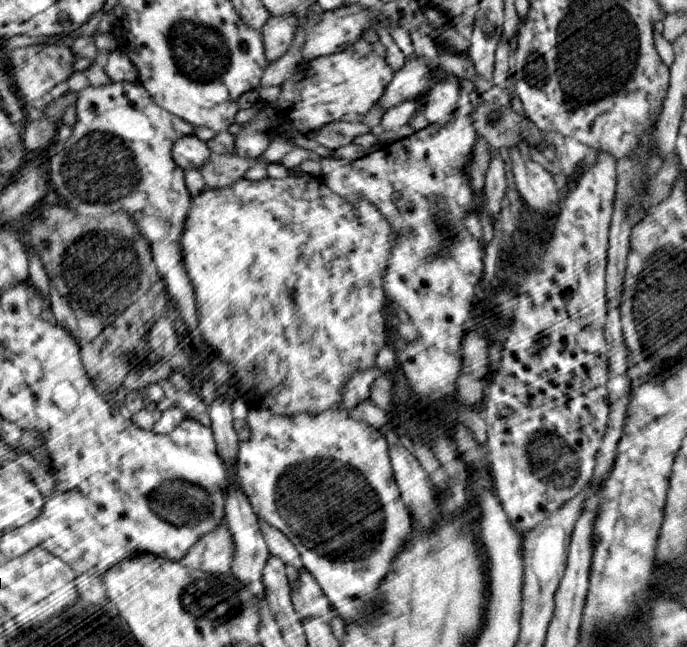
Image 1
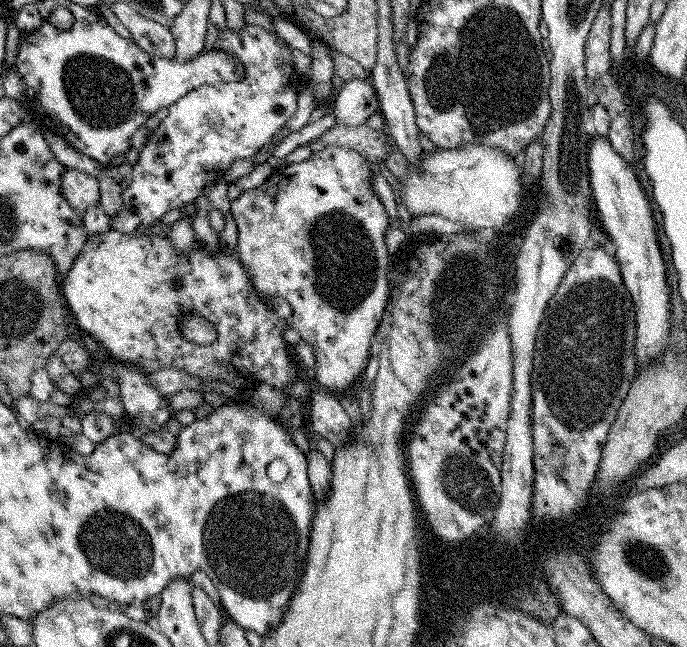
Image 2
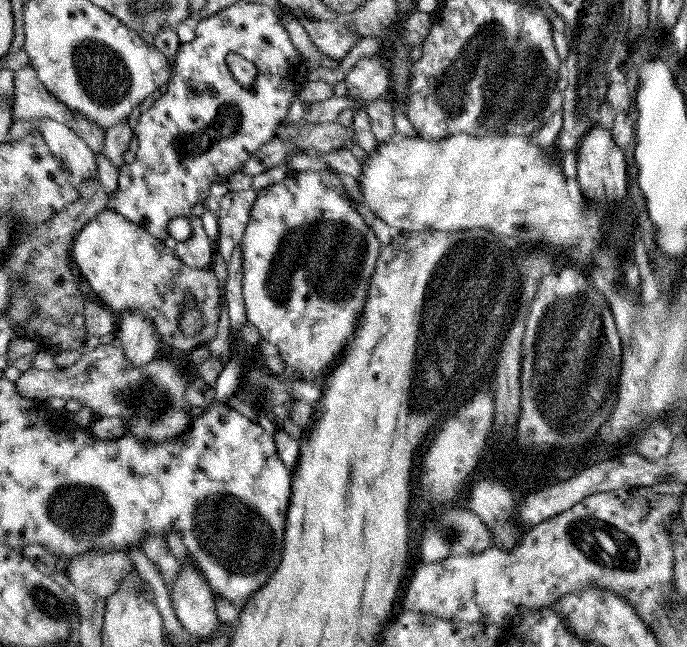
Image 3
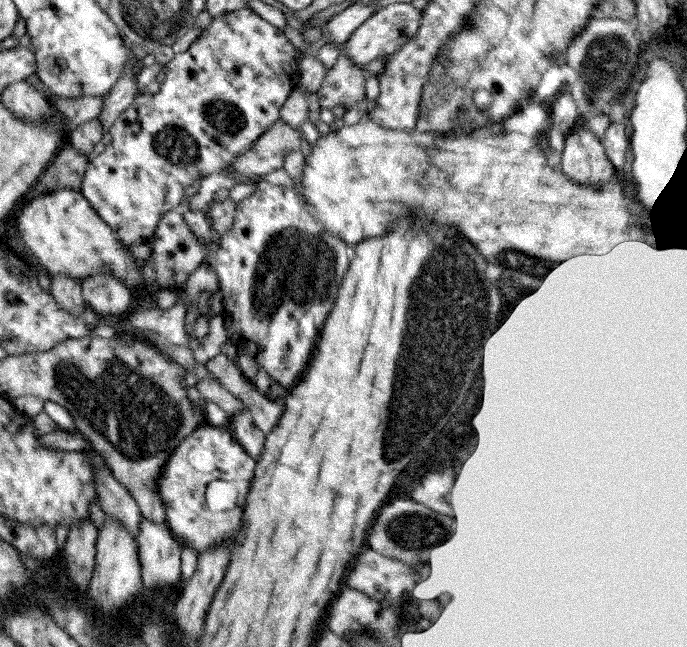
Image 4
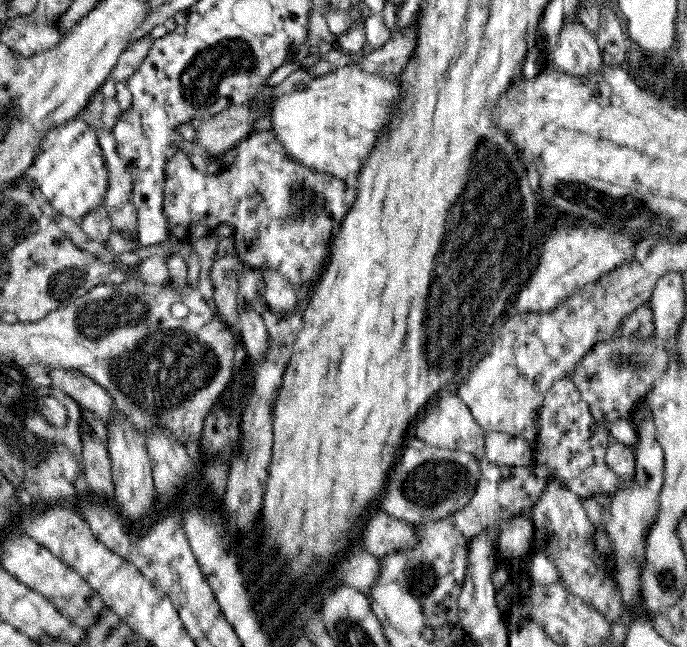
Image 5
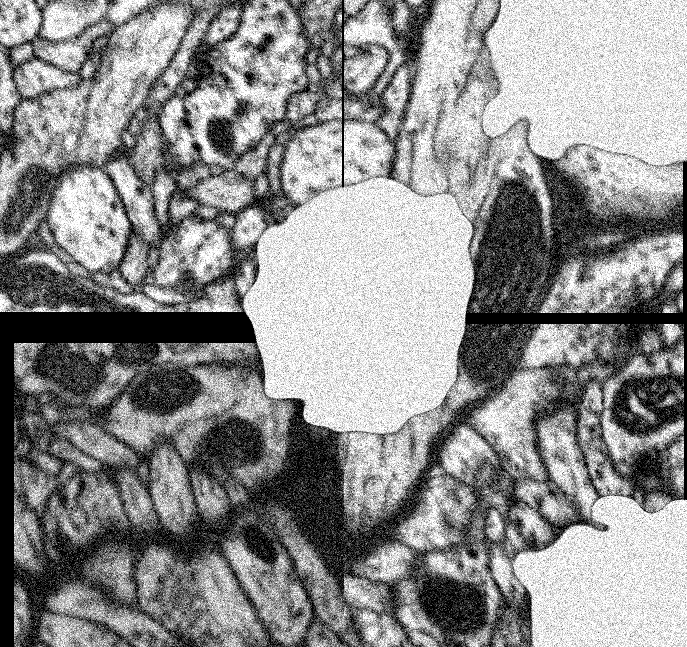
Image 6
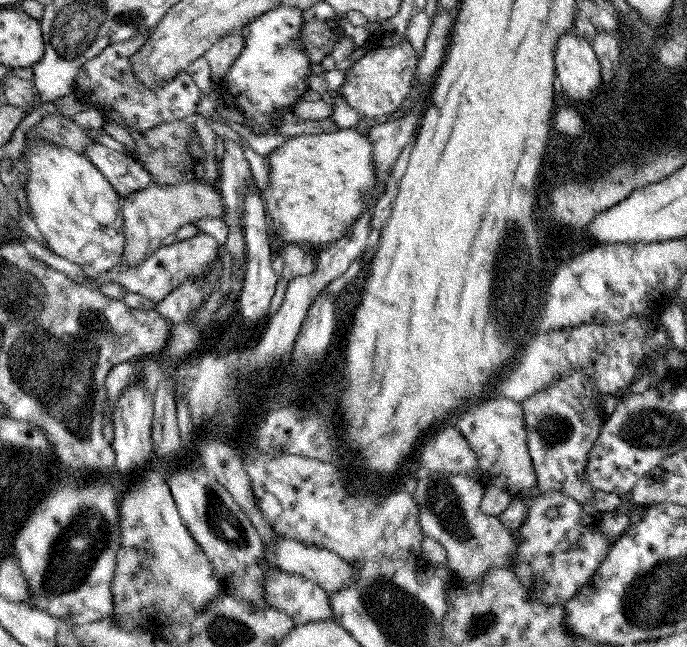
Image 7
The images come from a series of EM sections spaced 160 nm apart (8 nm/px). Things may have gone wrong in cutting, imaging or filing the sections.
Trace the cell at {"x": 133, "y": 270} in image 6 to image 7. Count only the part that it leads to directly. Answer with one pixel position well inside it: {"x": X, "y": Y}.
{"x": 150, "y": 215}

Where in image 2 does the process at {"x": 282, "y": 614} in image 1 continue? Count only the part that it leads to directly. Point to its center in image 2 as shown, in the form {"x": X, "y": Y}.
{"x": 209, "y": 618}

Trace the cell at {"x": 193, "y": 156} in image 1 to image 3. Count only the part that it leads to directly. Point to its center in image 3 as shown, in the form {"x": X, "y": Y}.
{"x": 81, "y": 160}

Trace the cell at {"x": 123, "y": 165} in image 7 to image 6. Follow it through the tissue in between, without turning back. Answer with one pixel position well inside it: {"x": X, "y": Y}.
{"x": 137, "y": 197}

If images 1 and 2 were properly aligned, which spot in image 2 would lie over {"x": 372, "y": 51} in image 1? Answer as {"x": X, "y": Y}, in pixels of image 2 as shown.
{"x": 273, "y": 83}

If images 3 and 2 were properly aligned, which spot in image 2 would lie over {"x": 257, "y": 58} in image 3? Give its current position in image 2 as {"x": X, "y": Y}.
{"x": 257, "y": 66}

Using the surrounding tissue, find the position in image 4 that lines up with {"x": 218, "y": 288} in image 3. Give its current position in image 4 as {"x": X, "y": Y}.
{"x": 203, "y": 295}

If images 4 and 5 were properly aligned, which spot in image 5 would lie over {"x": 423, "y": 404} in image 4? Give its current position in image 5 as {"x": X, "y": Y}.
{"x": 451, "y": 336}

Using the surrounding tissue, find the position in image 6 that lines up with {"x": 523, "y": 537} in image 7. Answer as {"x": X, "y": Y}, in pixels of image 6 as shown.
{"x": 530, "y": 528}

